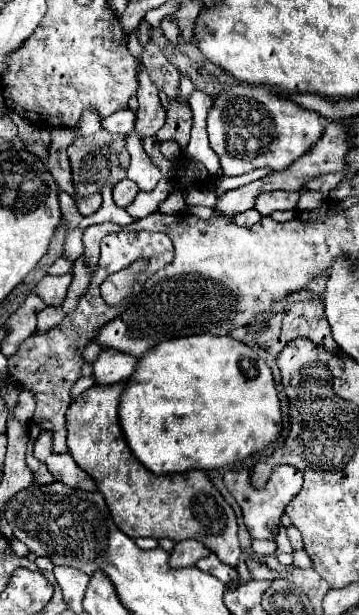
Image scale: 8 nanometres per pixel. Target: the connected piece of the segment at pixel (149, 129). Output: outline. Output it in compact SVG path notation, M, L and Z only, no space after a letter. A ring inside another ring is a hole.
M144 65L138 71L138 81L140 81L140 89L138 89L138 103L140 103L140 107L136 111L134 131L138 133L140 141L144 141L146 137L154 137L158 133L158 129L164 127L166 111L162 107L158 89L150 81L148 71L146 71Z

